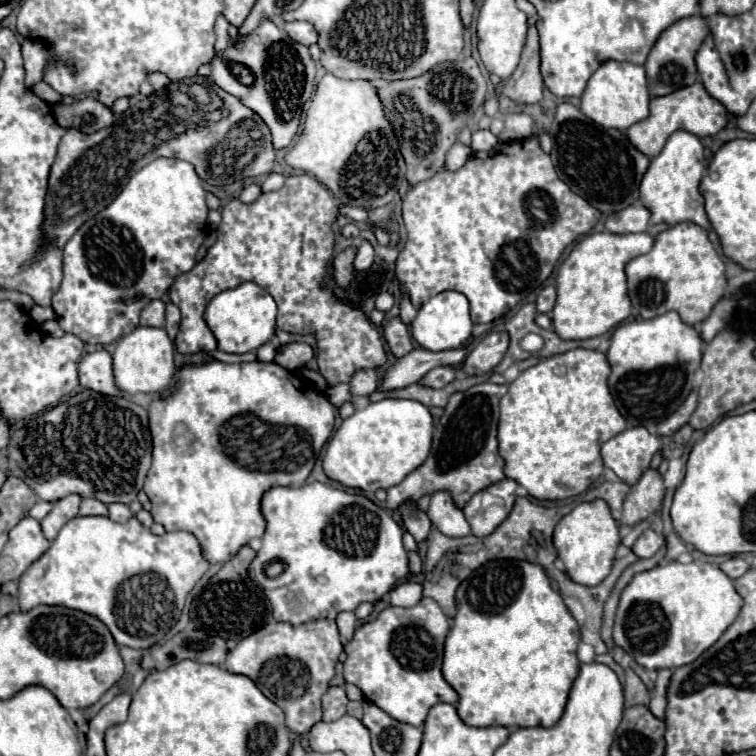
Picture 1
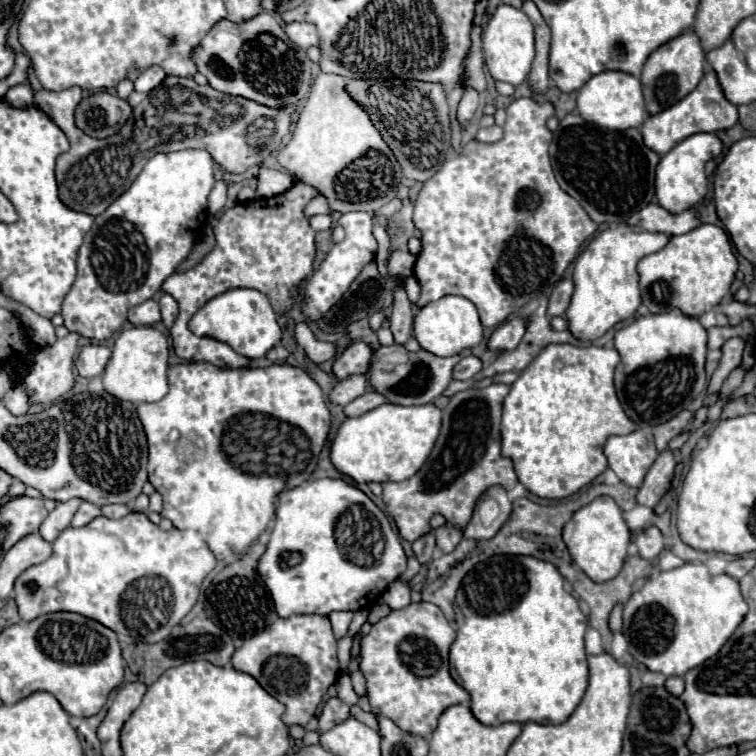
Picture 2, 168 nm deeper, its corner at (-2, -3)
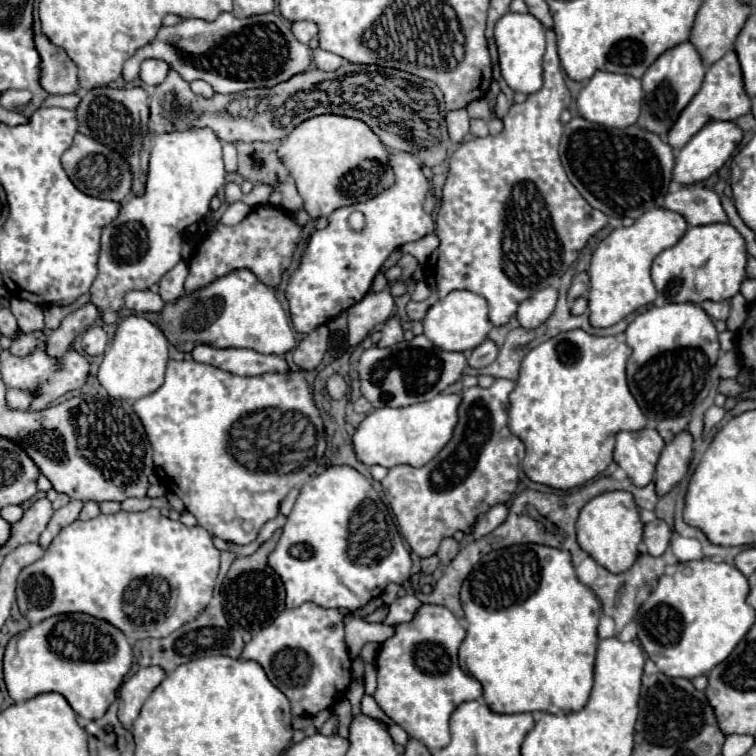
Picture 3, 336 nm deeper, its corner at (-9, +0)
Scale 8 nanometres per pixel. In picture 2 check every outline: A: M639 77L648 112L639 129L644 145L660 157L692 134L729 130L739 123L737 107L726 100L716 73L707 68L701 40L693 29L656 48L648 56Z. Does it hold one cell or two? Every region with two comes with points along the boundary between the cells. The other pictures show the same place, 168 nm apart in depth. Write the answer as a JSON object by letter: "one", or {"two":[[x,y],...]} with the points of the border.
{"A":{"two":[[706,67],[698,83],[688,93],[672,105],[648,115]]}}

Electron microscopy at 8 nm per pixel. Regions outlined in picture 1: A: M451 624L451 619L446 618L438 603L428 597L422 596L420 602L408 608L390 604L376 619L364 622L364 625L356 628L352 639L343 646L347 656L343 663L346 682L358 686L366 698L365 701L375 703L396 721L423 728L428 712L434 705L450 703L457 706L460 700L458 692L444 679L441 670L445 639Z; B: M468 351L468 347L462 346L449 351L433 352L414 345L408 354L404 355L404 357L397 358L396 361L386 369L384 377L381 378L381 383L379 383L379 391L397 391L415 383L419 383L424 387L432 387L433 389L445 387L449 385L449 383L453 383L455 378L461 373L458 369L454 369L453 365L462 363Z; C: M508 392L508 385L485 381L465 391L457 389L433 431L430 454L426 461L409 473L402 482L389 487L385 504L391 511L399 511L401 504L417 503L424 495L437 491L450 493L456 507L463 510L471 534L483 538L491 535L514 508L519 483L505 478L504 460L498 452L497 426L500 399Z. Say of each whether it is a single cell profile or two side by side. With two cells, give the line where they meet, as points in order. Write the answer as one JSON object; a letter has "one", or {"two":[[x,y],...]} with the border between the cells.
{"A":"one","B":{"two":[[452,366],[449,364],[435,366],[419,382]]},"C":{"two":[[505,478],[492,482],[479,490],[465,504],[463,509]]}}

